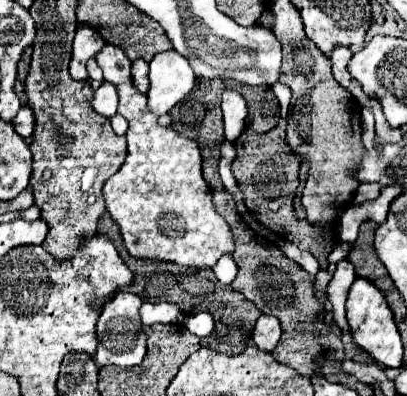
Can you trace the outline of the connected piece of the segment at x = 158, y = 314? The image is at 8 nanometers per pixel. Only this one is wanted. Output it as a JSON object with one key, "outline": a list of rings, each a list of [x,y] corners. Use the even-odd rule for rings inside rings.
{"outline":[[[143,303],[141,305],[143,325],[155,323],[181,323],[183,313],[175,303]]]}

